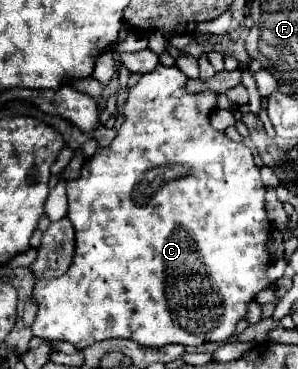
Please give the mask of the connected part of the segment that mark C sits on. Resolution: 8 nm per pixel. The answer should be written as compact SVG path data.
M157 64L155 70L143 74L143 76L139 78L139 82L129 90L129 98L127 98L127 102L125 102L125 106L123 106L125 122L123 122L123 126L119 128L115 140L113 140L107 148L99 148L91 158L85 160L85 166L81 168L81 176L79 176L79 178L67 180L67 198L69 198L69 214L67 214L67 218L71 220L71 224L73 224L73 228L75 228L77 250L75 250L75 258L73 258L71 268L69 268L63 276L53 278L53 280L45 280L45 278L43 278L43 280L37 280L37 282L35 282L33 296L31 296L31 298L37 302L37 320L35 320L33 328L31 328L31 330L33 330L33 336L45 338L45 340L65 340L65 342L75 344L79 350L83 350L83 348L87 348L87 346L91 346L91 344L95 344L95 342L109 340L109 338L127 338L127 340L133 340L133 342L137 342L139 346L145 346L145 348L159 348L159 346L165 346L165 344L199 346L199 344L203 344L203 342L225 342L225 340L235 332L235 324L237 324L241 318L245 318L247 302L253 300L253 298L257 296L259 290L271 286L271 282L265 278L265 268L271 264L269 252L267 252L267 248L265 248L265 244L267 244L267 240L269 240L269 236L271 236L271 224L269 224L267 214L265 214L265 186L263 186L263 182L261 182L259 168L257 168L257 164L255 164L255 160L253 160L251 150L249 150L245 144L239 144L239 142L229 140L223 132L215 130L215 128L209 124L209 114L211 114L211 110L215 108L215 94L209 92L209 90L205 90L205 92L201 92L201 94L189 94L189 92L185 90L185 82L187 82L187 76L185 76L177 66L167 68L167 66L163 66L163 64Z

